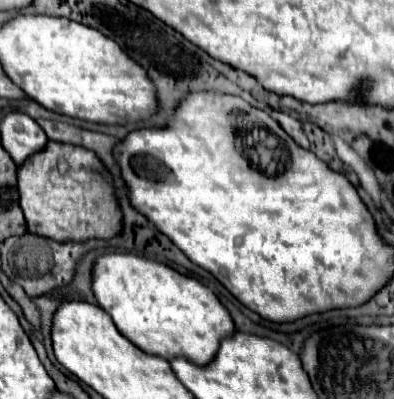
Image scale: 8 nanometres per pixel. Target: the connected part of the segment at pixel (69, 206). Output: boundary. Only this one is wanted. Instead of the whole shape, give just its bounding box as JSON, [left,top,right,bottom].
[17,142,121,242]

